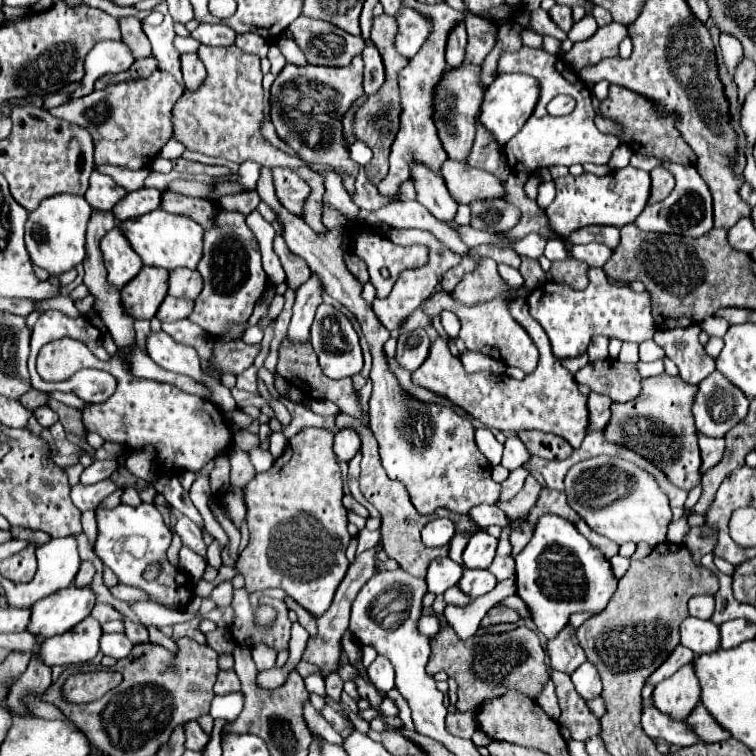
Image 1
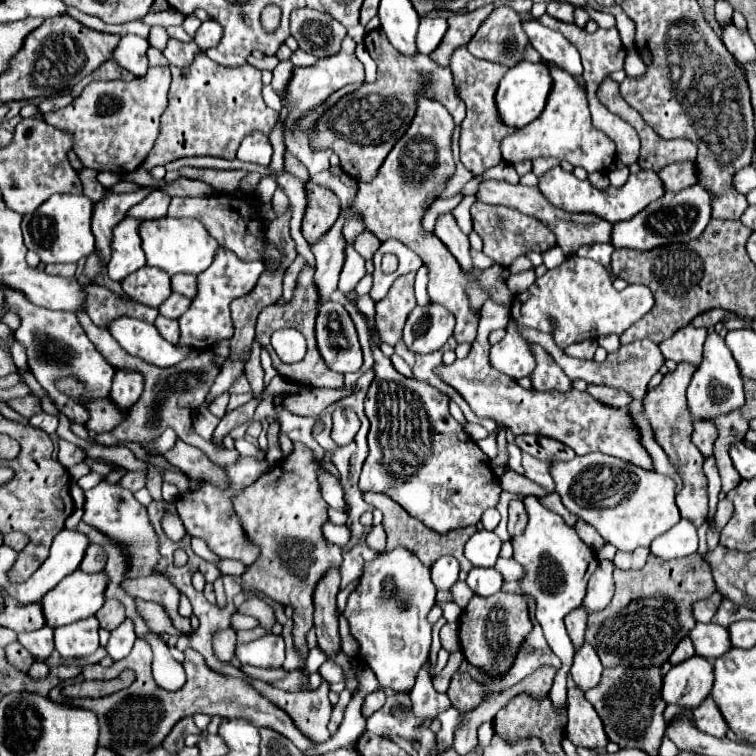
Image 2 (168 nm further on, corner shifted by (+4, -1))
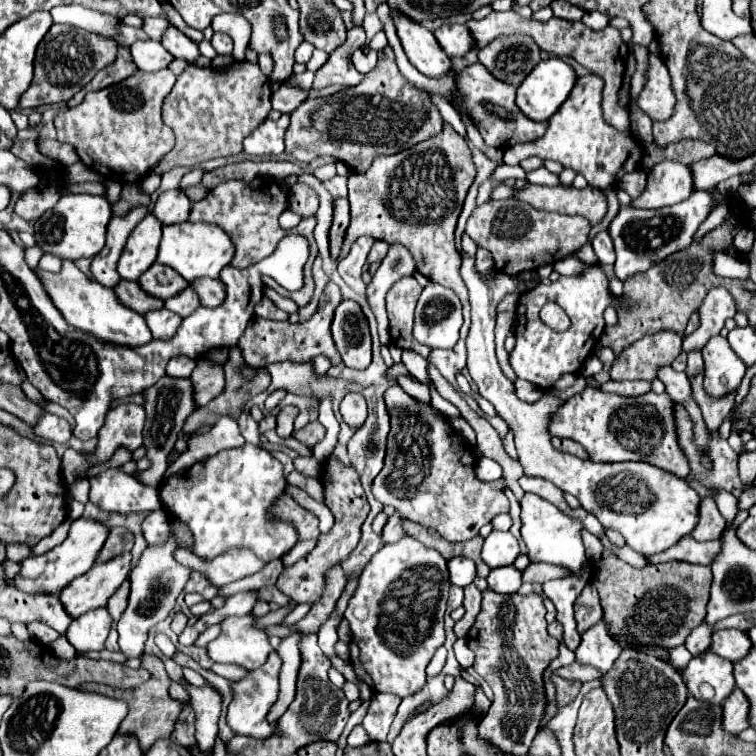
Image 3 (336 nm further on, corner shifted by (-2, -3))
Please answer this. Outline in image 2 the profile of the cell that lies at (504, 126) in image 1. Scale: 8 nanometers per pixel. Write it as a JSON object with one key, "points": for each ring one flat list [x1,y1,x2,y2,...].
{"points":[[523,61,523,63,515,65,513,69,509,69,497,89,497,109,499,109,503,123,509,123,511,127,521,129,521,127,529,125,531,121,535,121,541,115,541,111,545,109,551,85,553,85,553,79,549,75,549,67,543,61,539,61,539,63]]}

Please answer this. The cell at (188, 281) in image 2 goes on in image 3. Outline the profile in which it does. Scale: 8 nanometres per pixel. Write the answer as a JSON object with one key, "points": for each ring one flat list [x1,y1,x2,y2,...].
{"points":[[219,279,191,281,189,287,195,289,195,293,201,299,201,305,205,305,205,307,217,307,225,297,225,287,223,287,223,283]]}

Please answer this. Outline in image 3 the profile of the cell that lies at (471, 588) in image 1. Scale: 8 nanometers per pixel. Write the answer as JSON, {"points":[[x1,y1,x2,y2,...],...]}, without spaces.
{"points":[[513,565,491,569,487,575,487,583,489,583,489,589,495,589,497,593,503,593,503,595,517,593,517,589,521,587,521,571,517,571]]}

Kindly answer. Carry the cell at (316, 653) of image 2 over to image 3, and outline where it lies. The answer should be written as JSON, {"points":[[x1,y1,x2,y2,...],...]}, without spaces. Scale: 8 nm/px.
{"points":[[353,579,353,581,345,587,347,593,341,595,341,599,337,601,337,607,335,607,335,611,331,613,329,621,317,631,317,635,319,635,319,647,321,647,321,651,325,653,325,657,329,657,329,659,331,659,331,657,337,657,337,651,335,651,337,625,339,625,339,621,341,621,341,617,343,617,343,611,345,611,345,607,347,607,347,601,351,599,351,595,353,595,353,591,355,591,355,585,357,585,357,579]]}

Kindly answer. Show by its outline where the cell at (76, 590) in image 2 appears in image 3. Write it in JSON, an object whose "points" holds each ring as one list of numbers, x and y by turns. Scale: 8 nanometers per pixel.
{"points":[[123,553,103,565,91,567,83,577,71,581,59,595,69,617,77,619,87,611,105,607,109,597,127,579,131,567,131,553]]}

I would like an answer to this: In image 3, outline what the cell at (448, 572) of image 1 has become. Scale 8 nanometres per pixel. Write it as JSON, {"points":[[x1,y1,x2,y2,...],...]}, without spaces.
{"points":[[455,557,447,561,449,567,449,581,457,587,467,587,475,579,475,563,467,557]]}

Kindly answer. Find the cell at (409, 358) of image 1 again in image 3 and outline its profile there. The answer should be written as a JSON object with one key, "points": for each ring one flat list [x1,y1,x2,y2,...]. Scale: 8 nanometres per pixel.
{"points":[[429,283,417,301,413,337,431,349,451,349,459,339,461,325,457,295,447,287]]}

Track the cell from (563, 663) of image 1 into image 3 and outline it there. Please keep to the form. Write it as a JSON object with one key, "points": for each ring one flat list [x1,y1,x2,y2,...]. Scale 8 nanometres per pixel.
{"points":[[587,585,583,593,575,601,575,621,579,633,585,633,591,629,591,625,597,625,603,617,601,605,599,605,599,595,595,593,593,585]]}

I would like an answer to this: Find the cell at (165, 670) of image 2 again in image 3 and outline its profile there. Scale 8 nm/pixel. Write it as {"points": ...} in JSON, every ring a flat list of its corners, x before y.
{"points":[[179,679,179,685,189,695,189,705,195,711,195,737,201,751,211,751,219,735,217,721,221,713,221,697,211,687,195,687,185,679]]}

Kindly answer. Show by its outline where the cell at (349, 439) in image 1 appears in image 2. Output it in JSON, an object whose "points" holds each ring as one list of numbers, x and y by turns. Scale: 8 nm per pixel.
{"points":[[337,407,333,413,333,429,331,429,331,437,337,445,347,445,353,441,353,437,357,435,361,427,361,421,357,417,357,413,353,409,343,409]]}

